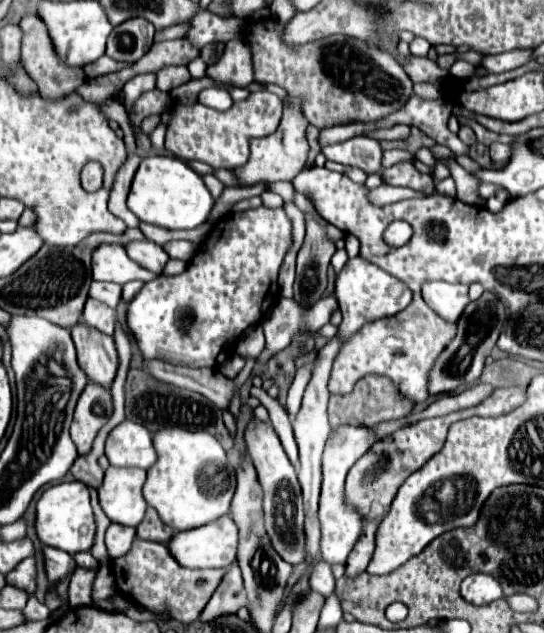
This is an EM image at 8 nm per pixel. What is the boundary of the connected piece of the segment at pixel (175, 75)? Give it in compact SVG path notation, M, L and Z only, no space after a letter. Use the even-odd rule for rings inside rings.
M165 66L156 72L156 88L170 92L190 80L187 66Z

